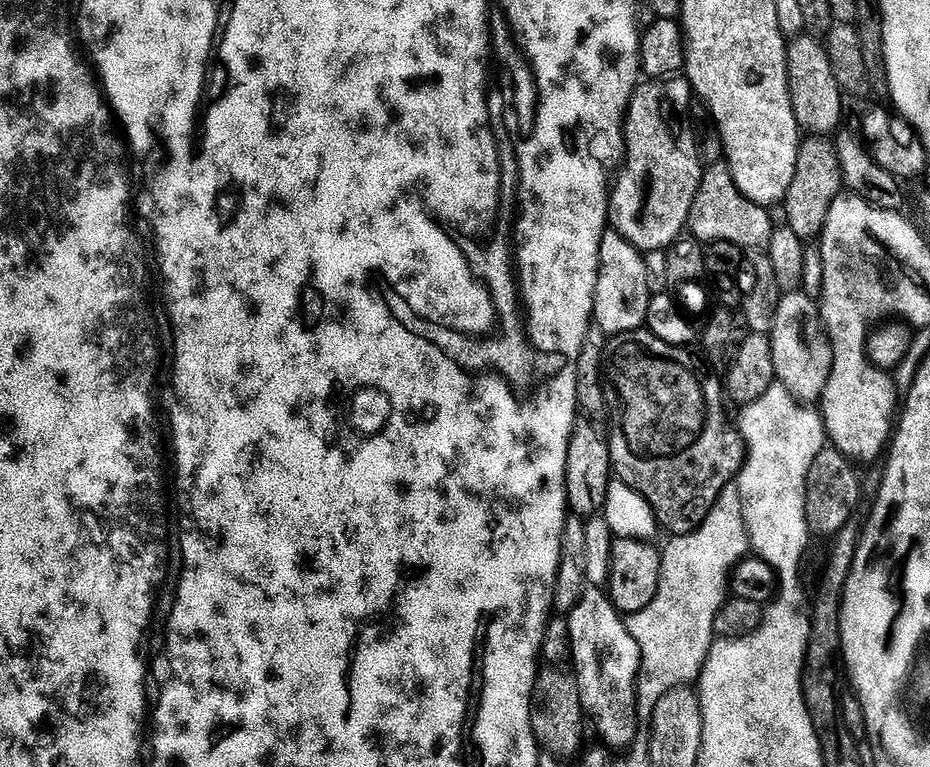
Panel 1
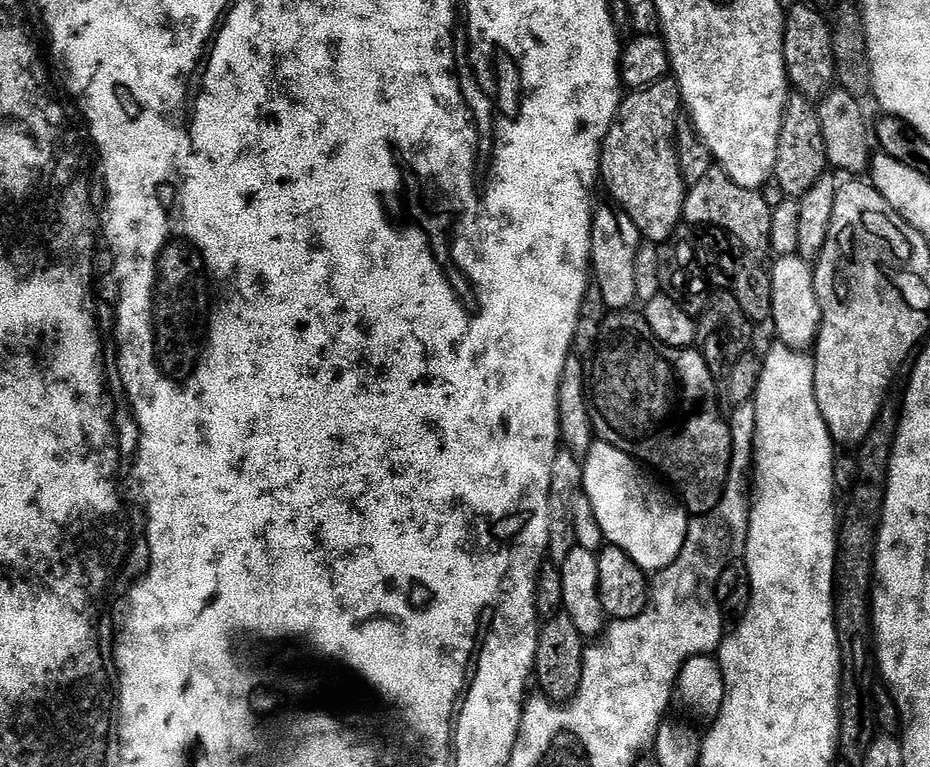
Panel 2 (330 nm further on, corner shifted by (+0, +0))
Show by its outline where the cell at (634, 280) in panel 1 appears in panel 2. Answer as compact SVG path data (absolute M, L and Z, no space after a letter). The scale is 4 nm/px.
M608 204L601 208L599 205L592 214L590 272L594 277L595 288L602 294L605 309L622 312L631 309L638 300L635 288L635 258L642 237L634 222L620 207Z

